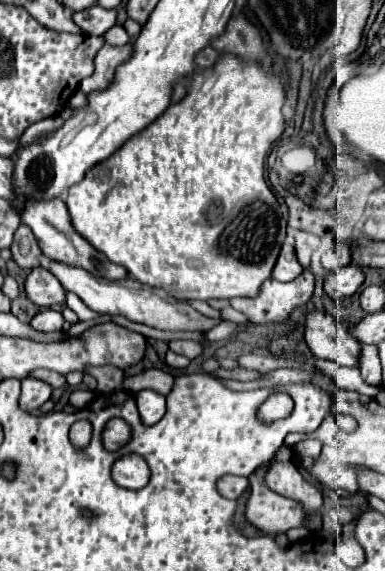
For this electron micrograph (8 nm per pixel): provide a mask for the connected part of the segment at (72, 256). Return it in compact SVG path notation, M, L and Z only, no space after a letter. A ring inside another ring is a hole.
M51 198L51 202L31 202L31 208L27 206L27 214L21 214L21 222L35 232L35 240L39 242L39 248L43 250L43 256L53 262L67 262L71 266L83 266L89 274L99 274L99 278L109 278L111 282L119 278L127 278L127 270L123 266L111 262L109 258L103 258L99 250L95 250L81 234L75 234L71 226L71 216L67 214L67 206L61 198Z

